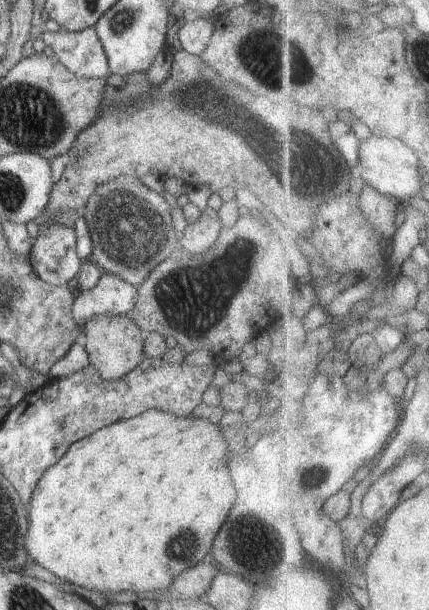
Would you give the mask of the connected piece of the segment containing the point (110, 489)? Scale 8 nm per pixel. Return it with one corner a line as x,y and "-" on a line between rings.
149,409
136,417
114,422
81,440
75,441
61,457
61,460
50,466
37,481
33,496
27,506
29,525
25,532
24,547
29,562
47,568
49,572
53,572
57,578
61,578
65,582
100,593
161,592
171,588
175,578
184,570
200,563
209,554
212,549
211,542
215,540
221,526
225,524
229,510
237,498
237,490
235,490
235,486
229,478
229,472
227,472
225,456
227,456
227,446
225,446
225,440
223,440
217,425
208,420
191,416
178,417
173,413
157,409

